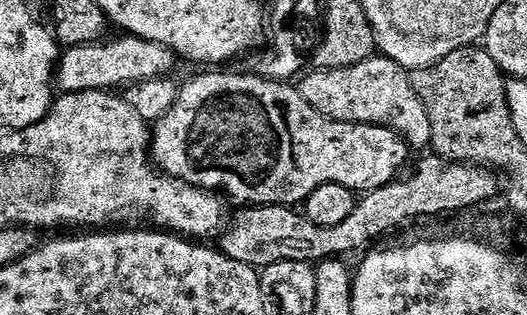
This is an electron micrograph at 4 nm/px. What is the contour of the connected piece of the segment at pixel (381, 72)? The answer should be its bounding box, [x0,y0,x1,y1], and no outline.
[297,57,431,148]

